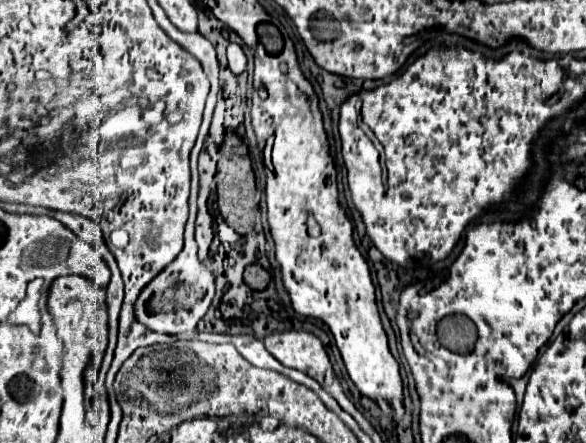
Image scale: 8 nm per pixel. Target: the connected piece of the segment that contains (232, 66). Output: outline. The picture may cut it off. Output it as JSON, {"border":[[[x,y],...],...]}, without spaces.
{"border":[[[236,43],[228,45],[228,69],[234,75],[240,75],[246,69],[246,55],[244,55],[242,47]]]}

